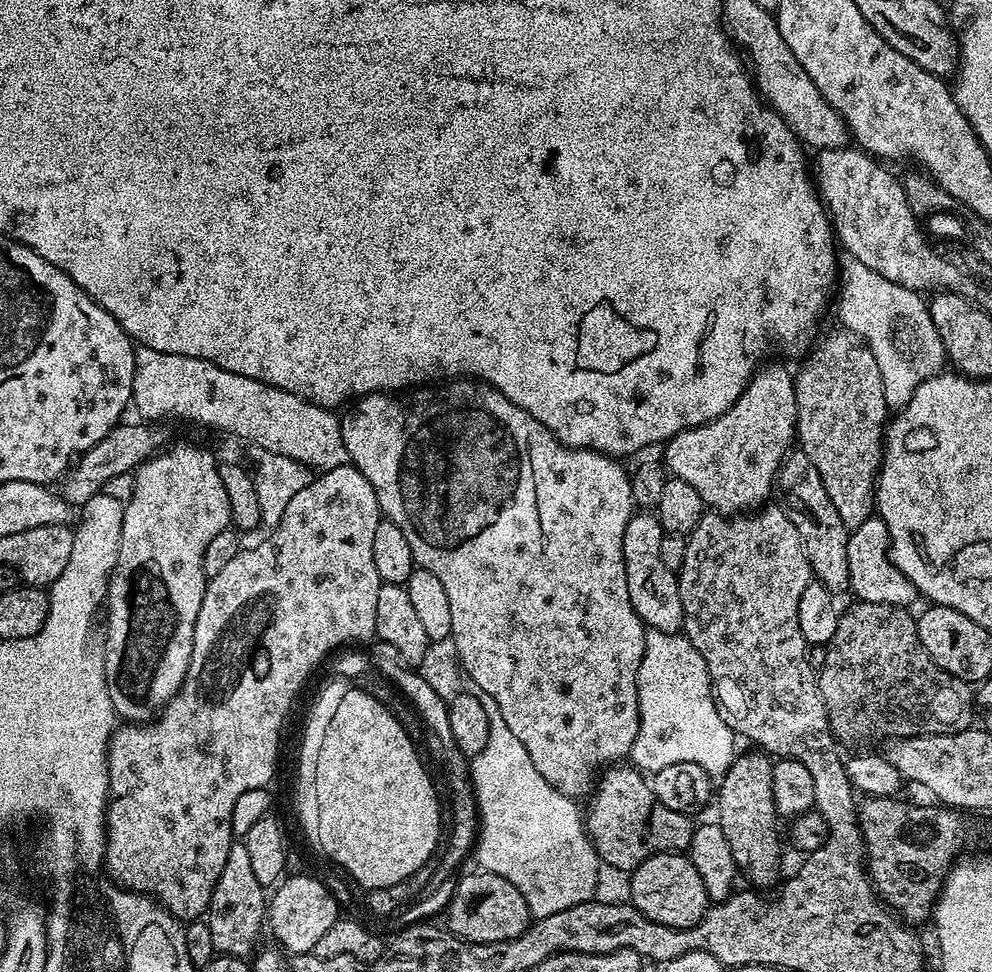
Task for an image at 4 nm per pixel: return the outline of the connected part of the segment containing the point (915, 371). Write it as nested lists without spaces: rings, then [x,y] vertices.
[[[848,258],[845,261],[838,272],[834,312],[836,308],[841,322],[845,324],[841,325],[855,333],[874,354],[889,409],[905,408],[916,387],[945,367],[942,338],[930,318],[925,297],[919,291],[882,278],[858,260]]]

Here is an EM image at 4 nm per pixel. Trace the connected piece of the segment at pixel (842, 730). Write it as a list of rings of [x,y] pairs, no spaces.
[[[856,602],[853,608],[843,609],[840,612],[838,630],[834,630],[834,638],[823,649],[822,663],[818,669],[818,683],[820,697],[824,703],[824,709],[828,715],[828,726],[832,729],[833,736],[841,745],[844,744],[868,744],[871,740],[887,742],[901,740],[902,738],[914,738],[915,736],[941,736],[942,734],[954,734],[966,730],[972,723],[972,708],[974,709],[974,688],[967,680],[960,680],[952,676],[946,670],[942,670],[926,654],[926,650],[920,644],[918,630],[916,629],[916,616],[908,613],[907,607],[898,604],[875,604],[874,602]]]

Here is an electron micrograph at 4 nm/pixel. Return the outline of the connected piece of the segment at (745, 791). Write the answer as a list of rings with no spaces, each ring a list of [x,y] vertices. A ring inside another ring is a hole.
[[[751,750],[743,756],[737,755],[732,765],[726,770],[724,776],[719,777],[718,791],[714,796],[714,808],[716,804],[716,816],[722,834],[726,834],[726,843],[730,845],[730,854],[734,854],[734,862],[741,873],[748,875],[749,885],[757,889],[765,890],[772,883],[775,885],[776,871],[780,868],[780,832],[776,829],[778,813],[774,802],[774,790],[772,789],[773,761],[763,751]]]

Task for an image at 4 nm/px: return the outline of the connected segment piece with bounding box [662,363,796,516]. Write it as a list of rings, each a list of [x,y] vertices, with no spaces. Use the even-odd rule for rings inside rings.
[[[765,363],[760,371],[757,371],[749,380],[744,388],[744,393],[734,402],[734,406],[730,406],[730,410],[726,410],[718,418],[714,418],[709,424],[700,424],[696,428],[685,428],[679,432],[677,436],[673,436],[671,440],[663,445],[662,463],[669,473],[677,480],[685,480],[690,482],[690,486],[694,486],[694,490],[698,490],[698,494],[702,498],[702,502],[711,511],[718,512],[722,516],[738,516],[741,514],[751,513],[753,510],[759,509],[765,503],[764,500],[771,492],[774,492],[776,482],[776,473],[779,472],[781,463],[785,456],[788,455],[796,440],[796,386],[794,376],[791,371],[787,372],[780,364]]]

